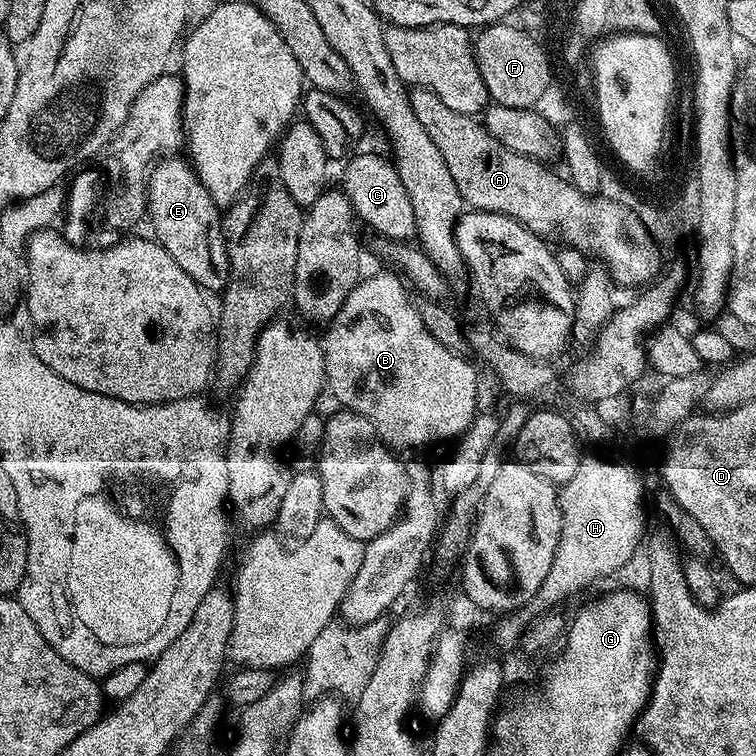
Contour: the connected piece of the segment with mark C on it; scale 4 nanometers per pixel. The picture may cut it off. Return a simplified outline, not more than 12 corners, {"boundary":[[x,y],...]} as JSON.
{"boundary":[[356,154],[343,191],[386,240],[416,235],[410,194],[391,159]]}

